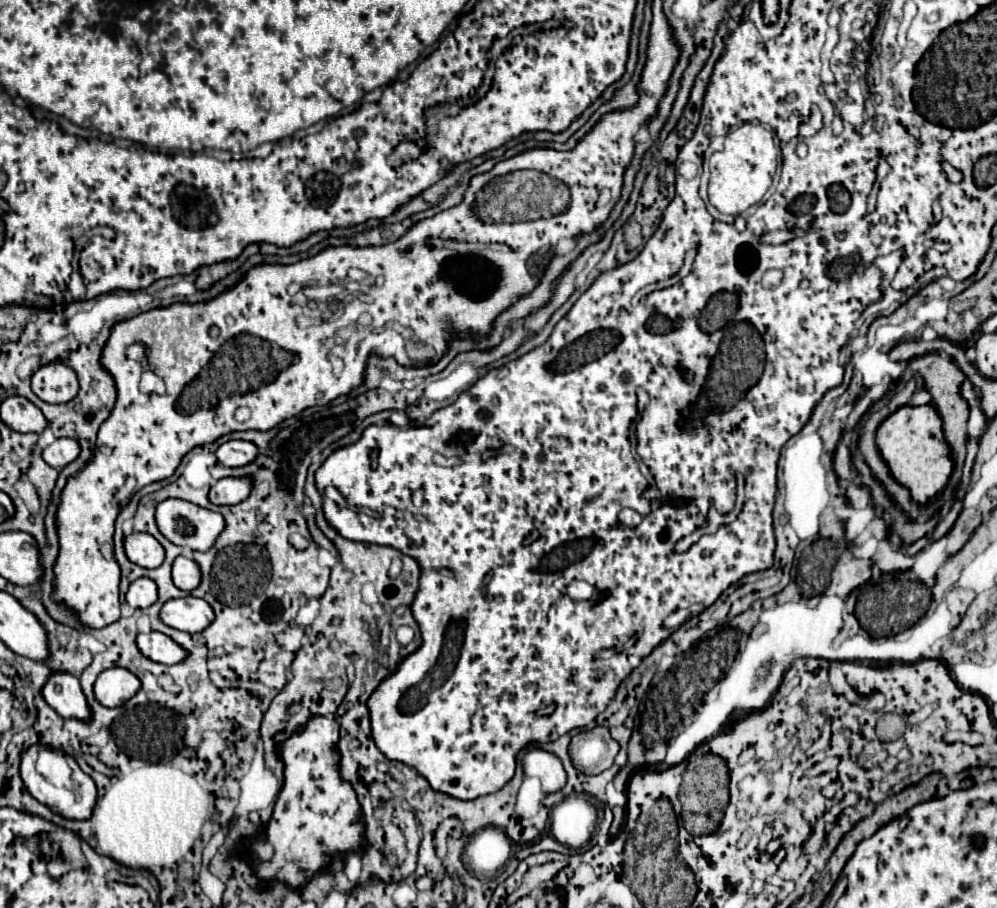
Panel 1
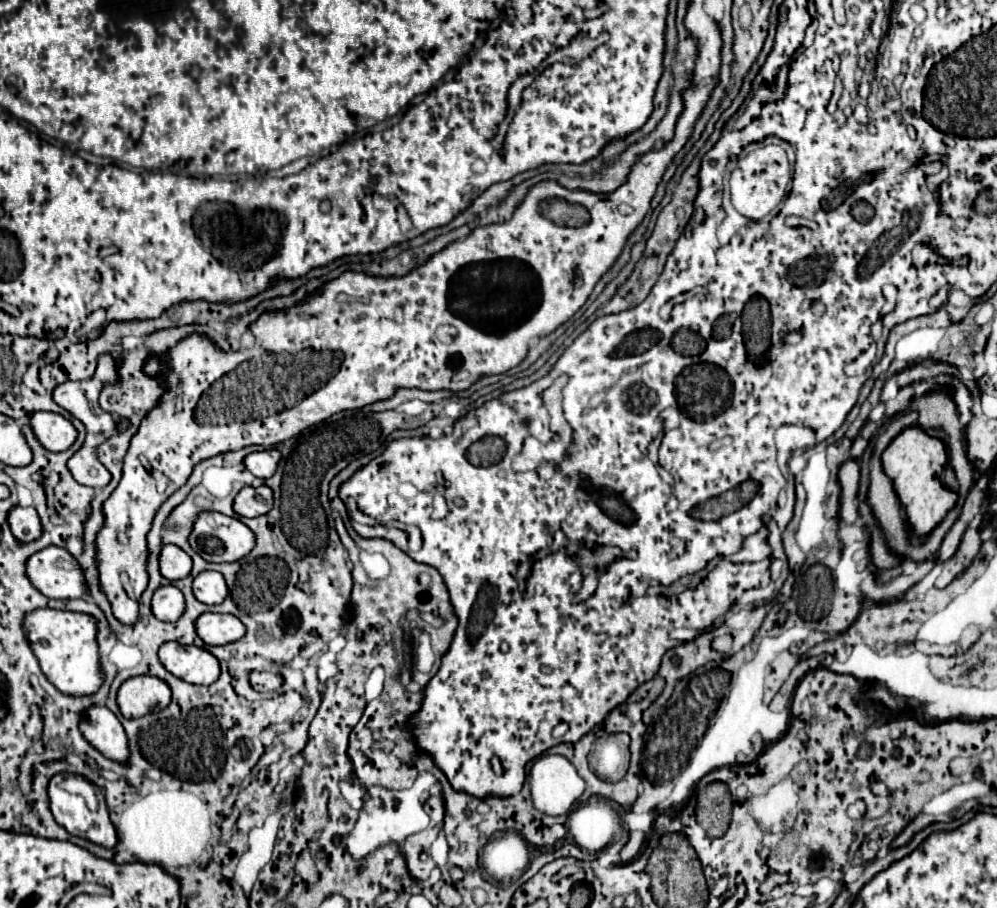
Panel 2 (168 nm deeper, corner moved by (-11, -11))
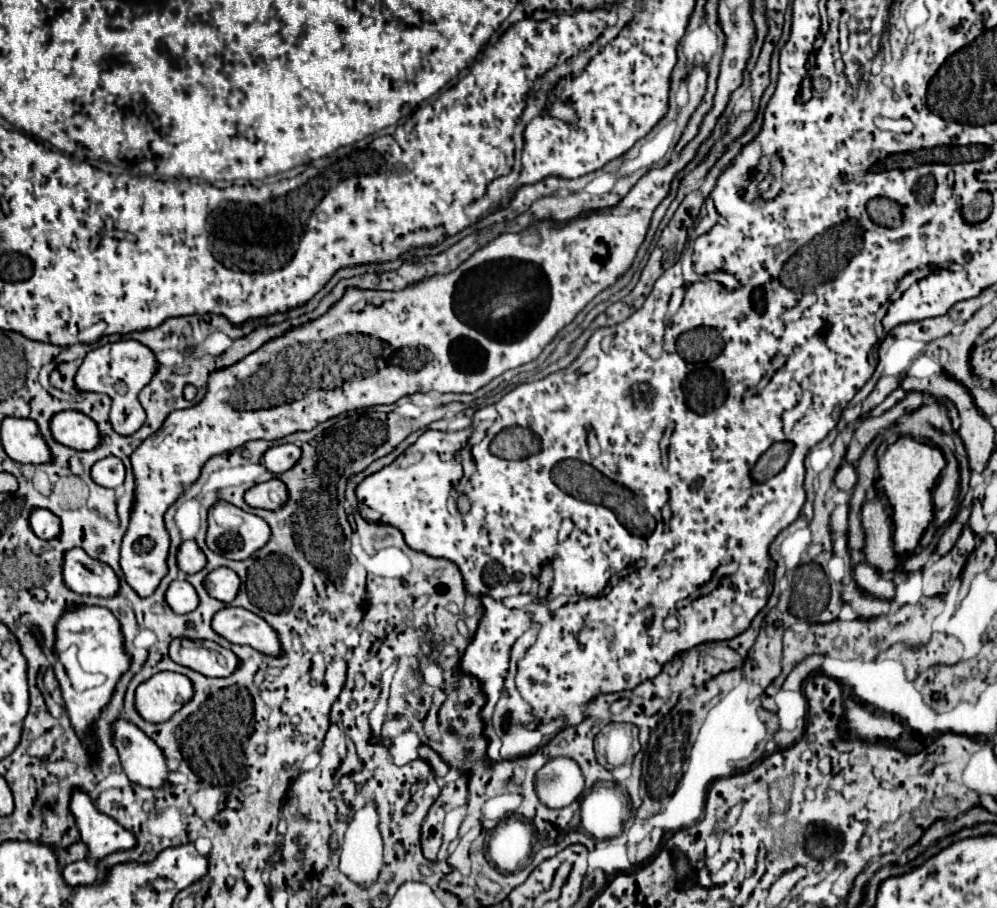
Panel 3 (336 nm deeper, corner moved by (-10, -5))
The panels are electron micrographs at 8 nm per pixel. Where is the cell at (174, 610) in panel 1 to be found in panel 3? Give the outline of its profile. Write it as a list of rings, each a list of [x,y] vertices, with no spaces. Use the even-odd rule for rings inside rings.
[[[226,606],[214,616],[212,628],[232,644],[248,644],[254,650],[274,658],[282,656],[278,632],[272,630],[272,626],[254,612]]]

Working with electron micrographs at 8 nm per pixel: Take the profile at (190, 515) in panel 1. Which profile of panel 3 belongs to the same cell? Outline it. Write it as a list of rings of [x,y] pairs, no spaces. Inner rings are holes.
[[[220,500],[208,514],[208,534],[206,534],[206,544],[210,550],[230,558],[230,560],[246,560],[252,556],[256,550],[260,550],[268,540],[270,540],[270,528],[268,522],[262,520],[256,514],[244,512],[236,508],[234,504],[228,504]]]

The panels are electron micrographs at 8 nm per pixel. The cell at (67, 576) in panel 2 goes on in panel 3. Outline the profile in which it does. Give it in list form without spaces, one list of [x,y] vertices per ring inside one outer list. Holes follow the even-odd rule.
[[[72,548],[64,554],[64,584],[78,594],[102,598],[116,596],[120,590],[116,572],[108,564],[90,558],[82,548]]]

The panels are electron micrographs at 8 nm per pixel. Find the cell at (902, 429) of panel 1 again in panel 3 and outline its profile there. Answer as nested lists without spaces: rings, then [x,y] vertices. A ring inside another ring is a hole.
[[[910,436],[898,438],[898,442],[894,442],[880,458],[880,478],[876,482],[876,494],[886,498],[892,506],[894,552],[898,556],[910,554],[932,522],[932,488],[944,464],[944,456],[938,448],[918,442]]]

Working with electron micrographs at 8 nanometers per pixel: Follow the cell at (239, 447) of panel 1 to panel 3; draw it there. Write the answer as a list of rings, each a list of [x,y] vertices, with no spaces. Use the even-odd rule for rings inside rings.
[[[280,444],[280,446],[270,448],[264,454],[262,464],[274,474],[282,474],[288,468],[292,468],[292,464],[296,464],[296,460],[300,460],[300,446],[296,446],[296,444]]]

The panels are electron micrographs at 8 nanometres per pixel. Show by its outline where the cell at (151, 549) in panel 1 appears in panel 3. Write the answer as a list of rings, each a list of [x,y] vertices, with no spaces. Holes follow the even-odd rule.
[[[184,540],[178,550],[178,568],[186,574],[196,574],[206,566],[206,556],[194,540]]]

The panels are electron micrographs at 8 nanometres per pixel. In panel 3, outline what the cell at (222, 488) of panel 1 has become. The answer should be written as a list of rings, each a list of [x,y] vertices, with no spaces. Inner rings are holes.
[[[274,478],[274,480],[268,480],[268,482],[262,482],[262,484],[256,484],[252,486],[244,500],[248,502],[248,506],[252,508],[264,508],[264,510],[278,510],[286,504],[288,500],[288,490],[284,488],[284,482]]]

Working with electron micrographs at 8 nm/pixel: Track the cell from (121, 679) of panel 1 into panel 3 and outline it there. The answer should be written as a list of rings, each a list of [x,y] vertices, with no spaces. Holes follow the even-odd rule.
[[[158,672],[136,690],[136,708],[140,716],[158,724],[170,720],[188,700],[192,700],[192,682],[184,674]]]

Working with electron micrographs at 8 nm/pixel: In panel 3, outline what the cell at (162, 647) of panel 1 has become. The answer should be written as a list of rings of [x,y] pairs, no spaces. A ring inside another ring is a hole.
[[[174,638],[170,644],[170,658],[210,678],[230,676],[238,668],[236,654],[210,640]]]

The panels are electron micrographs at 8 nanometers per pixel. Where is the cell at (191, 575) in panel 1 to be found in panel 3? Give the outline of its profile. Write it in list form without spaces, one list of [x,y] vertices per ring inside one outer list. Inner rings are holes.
[[[218,568],[218,570],[208,574],[204,584],[206,584],[206,590],[210,596],[228,604],[238,596],[240,576],[230,568]]]

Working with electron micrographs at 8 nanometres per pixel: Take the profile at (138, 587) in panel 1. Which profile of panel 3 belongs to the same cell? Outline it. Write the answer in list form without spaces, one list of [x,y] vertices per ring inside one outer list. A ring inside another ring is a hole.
[[[178,578],[170,584],[170,588],[166,592],[166,602],[170,604],[170,608],[176,614],[188,614],[198,606],[200,598],[198,598],[194,586],[186,578]]]

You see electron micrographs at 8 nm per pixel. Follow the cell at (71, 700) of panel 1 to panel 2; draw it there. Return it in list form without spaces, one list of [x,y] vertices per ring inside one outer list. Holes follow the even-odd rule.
[[[89,706],[79,720],[79,730],[83,738],[107,758],[117,762],[127,760],[129,750],[125,730],[107,706]]]

